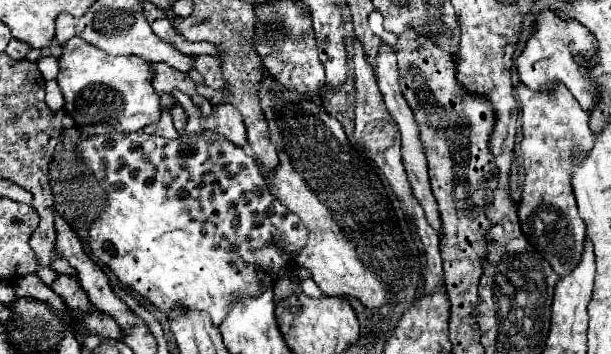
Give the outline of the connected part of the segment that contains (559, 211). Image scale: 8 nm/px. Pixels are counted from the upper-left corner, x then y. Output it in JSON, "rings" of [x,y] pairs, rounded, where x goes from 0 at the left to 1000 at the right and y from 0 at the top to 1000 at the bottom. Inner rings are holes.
{"rings":[[[858,237],[848,243],[848,277],[854,288],[854,435],[858,435],[858,542],[848,582],[854,650],[864,684],[900,740],[913,780],[926,780],[953,723],[953,689],[959,684],[956,627],[946,610],[943,565],[933,520],[933,475],[939,458],[939,418],[959,429],[966,418],[969,373],[962,356],[966,322],[956,316],[930,260],[926,243],[913,243],[903,260],[871,260]]]}

